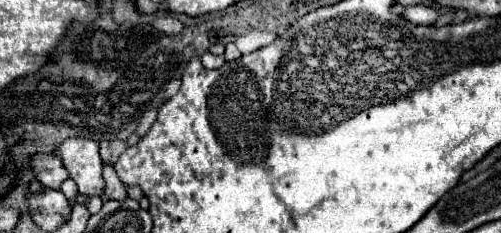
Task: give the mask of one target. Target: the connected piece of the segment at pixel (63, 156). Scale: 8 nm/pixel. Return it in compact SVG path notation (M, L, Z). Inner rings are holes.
M65 139L55 147L53 155L57 155L63 161L65 169L69 171L69 177L77 183L79 193L101 195L101 157L93 139Z

